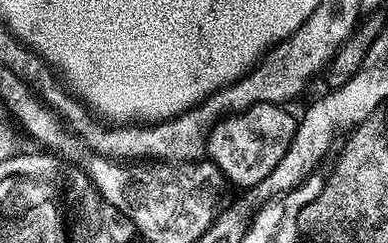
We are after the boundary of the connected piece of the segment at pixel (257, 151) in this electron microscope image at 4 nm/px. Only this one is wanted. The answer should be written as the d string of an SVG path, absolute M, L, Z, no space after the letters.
M252 103L246 111L235 111L209 128L207 136L208 158L221 170L230 184L256 188L258 183L279 165L283 153L289 147L298 116L279 103Z

